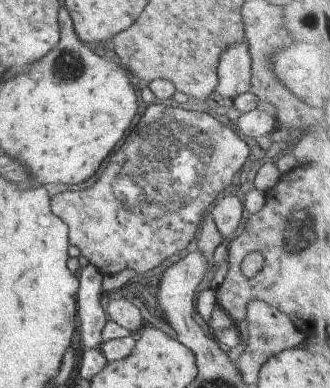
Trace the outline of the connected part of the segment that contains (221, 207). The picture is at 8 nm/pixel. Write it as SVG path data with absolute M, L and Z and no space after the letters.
M223 193L218 201L211 212L213 222L215 222L215 226L217 226L219 234L221 234L221 237L218 238L220 243L222 237L227 236L229 238L229 236L233 236L233 232L239 228L241 220L243 220L244 206L241 194Z

